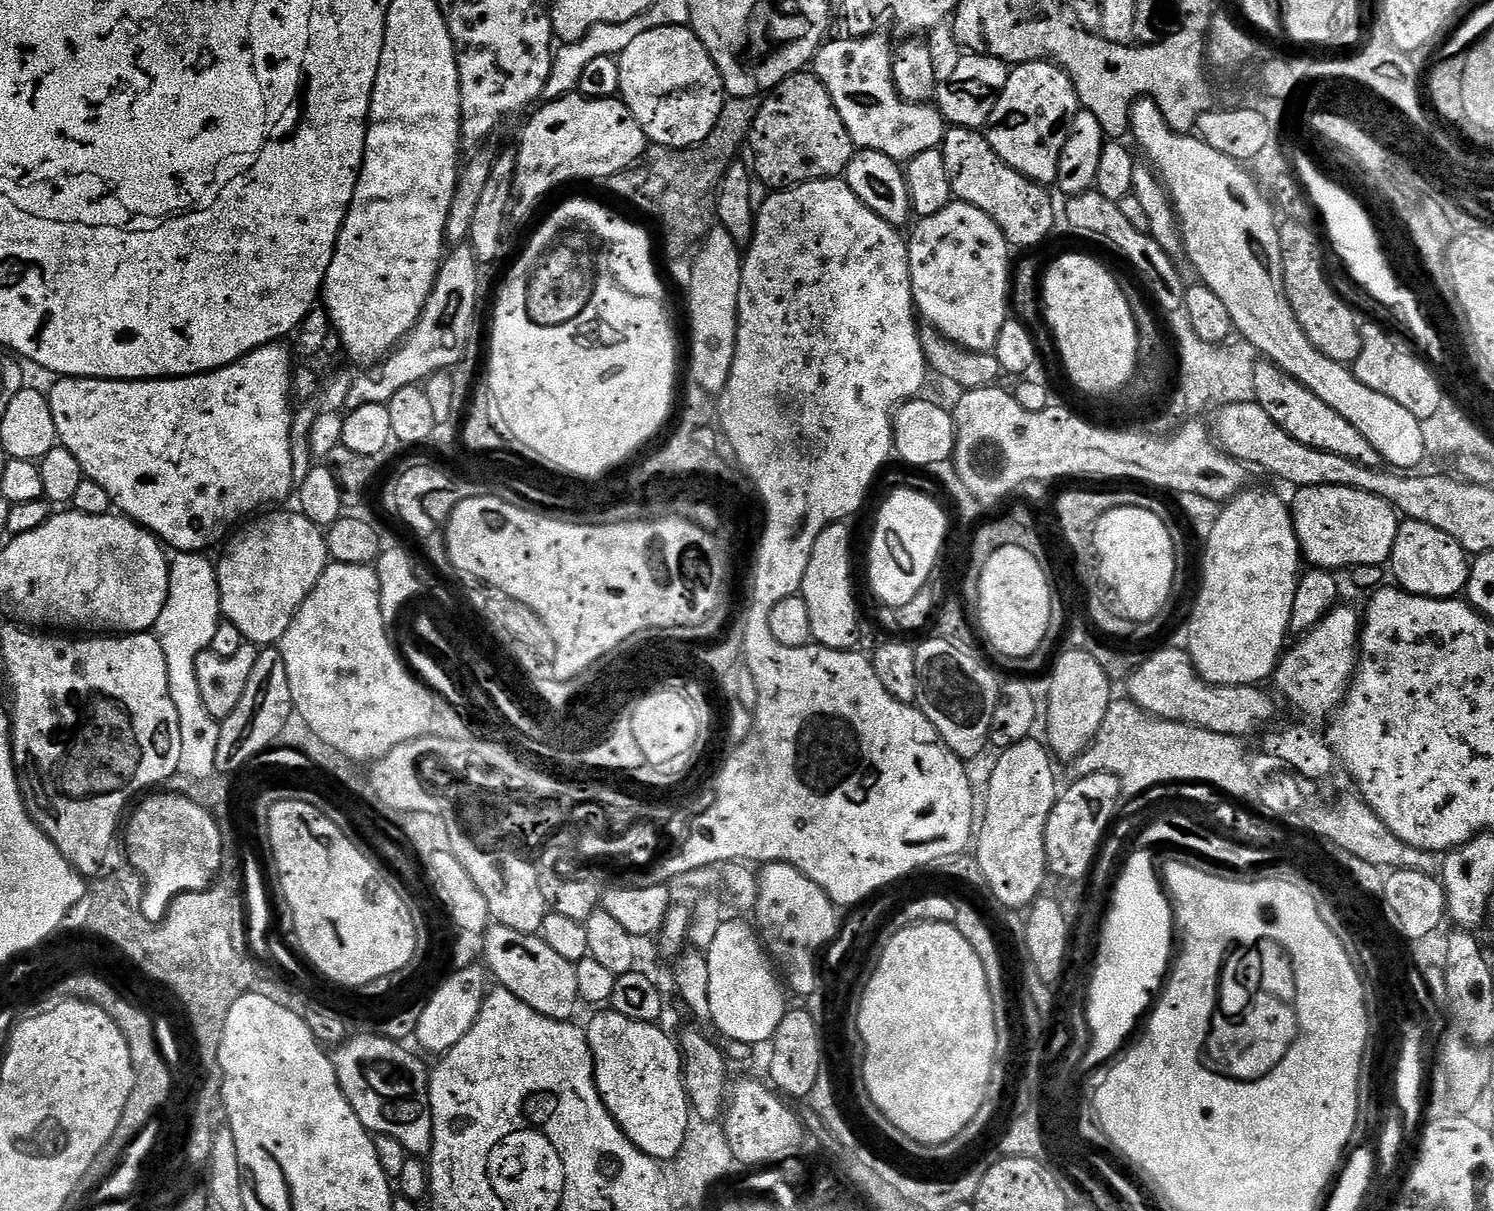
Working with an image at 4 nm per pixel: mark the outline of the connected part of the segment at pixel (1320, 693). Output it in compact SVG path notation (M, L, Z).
M1337 606L1313 626L1310 631L1303 633L1296 645L1289 647L1280 657L1279 664L1276 665L1274 681L1276 688L1297 708L1300 712L1305 712L1308 716L1324 716L1327 712L1335 713L1343 705L1345 696L1352 686L1356 675L1358 663L1358 649L1360 646L1360 633L1362 631L1362 616L1352 608Z

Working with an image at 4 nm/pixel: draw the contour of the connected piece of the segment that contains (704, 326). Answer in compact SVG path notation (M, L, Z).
M717 231L704 237L695 253L692 277L688 280L688 320L692 323L692 381L695 387L709 394L719 394L728 385L730 366L736 353L736 311L740 289L740 265L742 252L732 237L725 231Z

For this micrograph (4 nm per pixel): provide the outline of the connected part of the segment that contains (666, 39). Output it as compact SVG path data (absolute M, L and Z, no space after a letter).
M662 26L658 30L646 30L646 34L638 34L638 38L634 38L634 42L630 42L630 46L620 53L618 63L619 99L624 101L630 114L634 114L638 126L642 126L645 136L653 145L662 148L693 148L712 133L726 99L724 80L706 46L702 46L691 27Z

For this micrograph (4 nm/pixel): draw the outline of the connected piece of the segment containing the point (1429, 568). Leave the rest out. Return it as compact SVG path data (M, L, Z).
M1405 519L1394 538L1394 550L1390 561L1392 576L1397 585L1414 596L1429 596L1435 600L1447 600L1461 595L1468 587L1470 556L1464 547L1450 534L1426 526L1426 522Z

